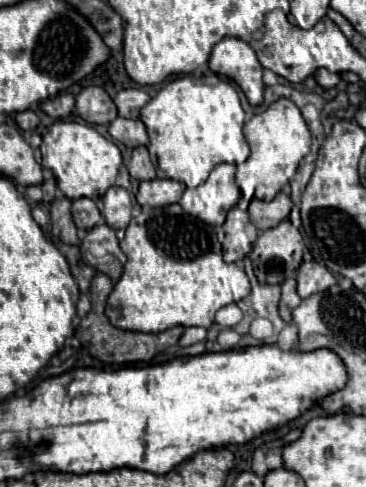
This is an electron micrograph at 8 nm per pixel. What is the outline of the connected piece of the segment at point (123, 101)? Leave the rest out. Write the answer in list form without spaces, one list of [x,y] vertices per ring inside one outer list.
[[[123,89],[123,91],[119,91],[119,93],[115,95],[115,105],[117,105],[121,117],[137,119],[141,107],[143,107],[149,99],[151,99],[151,97],[149,97],[145,91],[141,91],[141,89]]]

